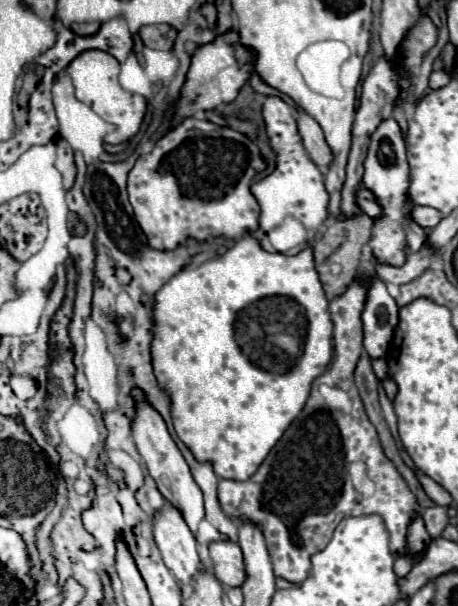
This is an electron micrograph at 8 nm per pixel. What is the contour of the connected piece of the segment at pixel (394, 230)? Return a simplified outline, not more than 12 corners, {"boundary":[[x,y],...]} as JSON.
{"boundary":[[384,120],[370,138],[364,188],[382,208],[370,250],[402,266],[410,168],[402,130]]}

